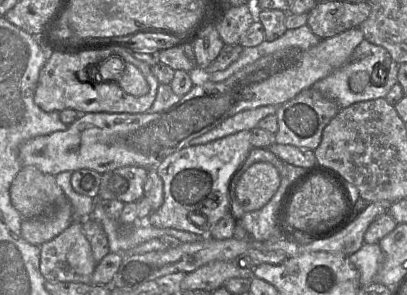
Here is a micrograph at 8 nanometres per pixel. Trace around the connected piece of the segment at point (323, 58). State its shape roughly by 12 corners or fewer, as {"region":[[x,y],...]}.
{"region":[[356,27],[289,47],[159,112],[79,114],[19,148],[53,176],[155,169],[238,112],[344,66]]}

